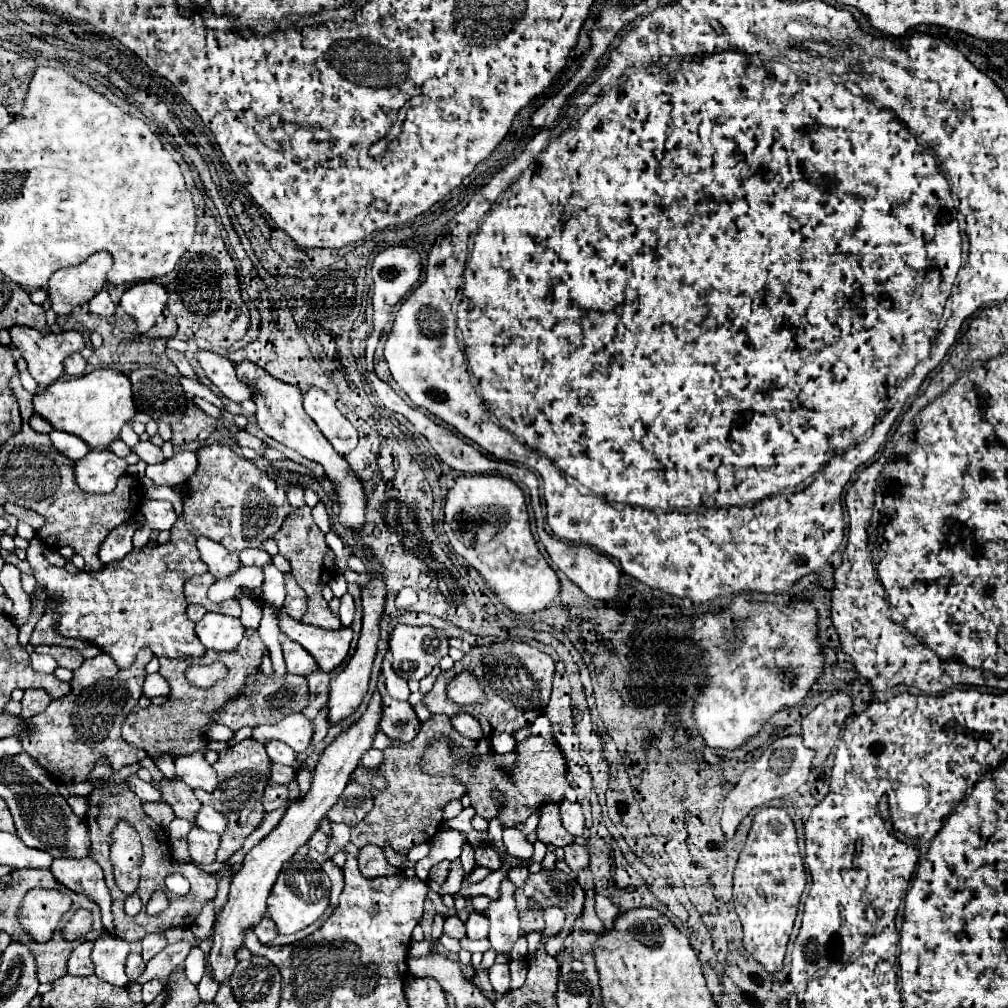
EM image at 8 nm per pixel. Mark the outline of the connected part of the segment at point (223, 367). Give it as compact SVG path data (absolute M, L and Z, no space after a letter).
M202 349L196 353L196 359L202 365L206 377L220 389L220 393L226 399L236 401L236 403L252 399L250 389L244 383L238 381L234 365L232 365L230 359L222 357L222 355L214 353L214 351L202 351Z

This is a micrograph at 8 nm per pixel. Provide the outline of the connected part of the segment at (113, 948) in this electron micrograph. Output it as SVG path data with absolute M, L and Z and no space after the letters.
M104 931L98 943L94 943L94 951L92 951L96 977L102 977L104 981L112 985L126 987L128 977L124 975L124 963L126 963L128 953L130 953L128 941L122 941L114 935L108 935L108 931Z

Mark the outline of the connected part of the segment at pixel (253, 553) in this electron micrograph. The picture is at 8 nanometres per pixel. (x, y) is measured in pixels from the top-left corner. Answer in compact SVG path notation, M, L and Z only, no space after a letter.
M244 549L240 553L240 563L242 565L256 565L256 567L264 567L266 563L270 563L272 557L264 551L264 549Z

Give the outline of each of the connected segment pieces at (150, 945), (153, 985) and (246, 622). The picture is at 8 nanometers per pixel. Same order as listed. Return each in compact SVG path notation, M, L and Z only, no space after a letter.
M150 933L142 939L142 959L148 961L152 959L158 951L162 951L166 945L166 937L164 933Z
M152 979L152 981L144 983L144 985L142 985L142 1001L144 1001L144 1003L152 1003L152 1001L160 995L162 987L164 987L164 985L162 985L158 979Z
M238 593L236 595L236 599L240 601L240 605L242 605L242 615L240 615L240 621L242 621L242 625L244 625L244 629L246 631L254 631L254 629L258 629L258 625L260 625L260 619L262 619L262 611L260 611L260 607L258 607L258 601L254 601L254 599L250 599L248 595L244 595L244 593Z

